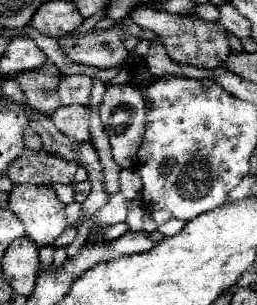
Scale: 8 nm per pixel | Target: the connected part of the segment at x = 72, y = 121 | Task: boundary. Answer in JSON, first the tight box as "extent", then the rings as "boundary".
{"extent":[52,106,90,140],"boundary":[[[60,106],[52,120],[60,132],[72,140],[90,140],[90,106]]]}

